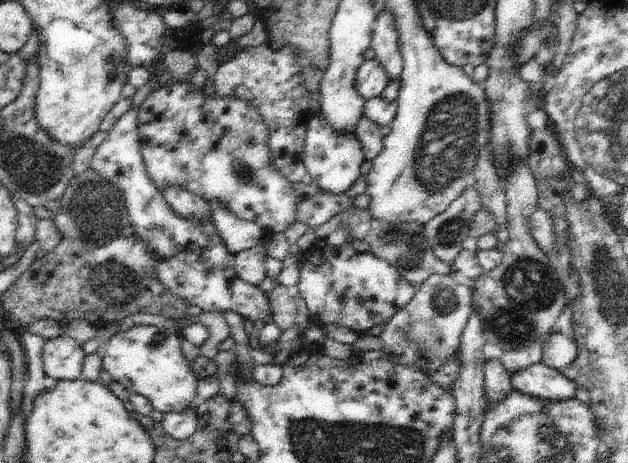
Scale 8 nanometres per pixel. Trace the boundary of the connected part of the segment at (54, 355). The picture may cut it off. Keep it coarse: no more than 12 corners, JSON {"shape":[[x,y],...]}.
{"shape":[[59,336],[45,346],[45,372],[77,382],[87,358],[81,342]]}

